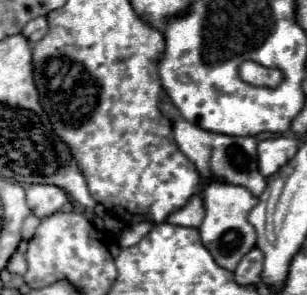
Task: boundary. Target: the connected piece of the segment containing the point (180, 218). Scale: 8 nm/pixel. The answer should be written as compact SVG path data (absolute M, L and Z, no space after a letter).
M193 196L193 200L189 200L189 204L185 204L185 208L173 212L171 216L167 216L167 224L177 224L177 226L187 226L187 228L199 228L201 220L203 220L203 204L201 204L201 196Z

